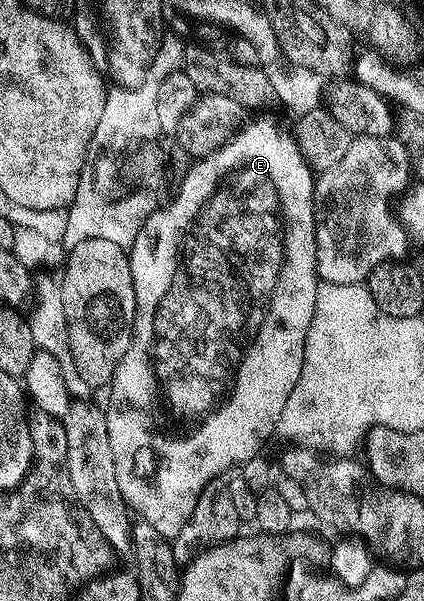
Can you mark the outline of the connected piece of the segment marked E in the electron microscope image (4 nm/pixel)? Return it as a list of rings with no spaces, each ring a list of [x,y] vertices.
[[[269,124],[263,125],[262,128],[242,127],[233,141],[218,149],[212,156],[202,157],[196,162],[190,163],[189,172],[180,179],[181,189],[178,190],[177,197],[162,212],[161,209],[155,210],[149,215],[147,222],[143,222],[135,242],[128,249],[131,278],[135,286],[137,317],[133,320],[133,341],[131,346],[127,350],[127,354],[123,354],[123,358],[113,375],[113,383],[108,385],[107,388],[107,393],[109,392],[109,408],[106,407],[104,409],[105,421],[107,422],[107,438],[111,438],[111,454],[115,458],[115,478],[119,478],[119,494],[140,519],[146,520],[151,526],[155,526],[155,530],[159,530],[159,534],[163,537],[172,538],[179,534],[179,530],[183,530],[183,526],[191,518],[191,514],[195,510],[195,502],[199,502],[199,494],[203,494],[203,486],[207,486],[207,482],[224,477],[234,470],[240,469],[241,465],[264,449],[261,447],[264,446],[265,439],[269,435],[272,437],[276,433],[279,414],[283,414],[283,406],[287,406],[287,398],[291,398],[291,390],[295,390],[295,382],[299,382],[299,374],[303,370],[305,339],[307,338],[307,330],[311,326],[311,318],[315,314],[315,294],[319,283],[317,275],[317,247],[315,246],[315,222],[313,221],[314,183],[315,173],[298,154],[292,135],[285,133],[284,136],[279,129],[272,128]]]

